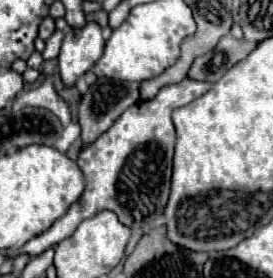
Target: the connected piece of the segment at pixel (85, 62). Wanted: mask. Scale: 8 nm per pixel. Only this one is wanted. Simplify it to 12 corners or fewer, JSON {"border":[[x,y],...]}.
{"border":[[99,23],[65,33],[59,73],[65,85],[89,71],[105,49]]}

